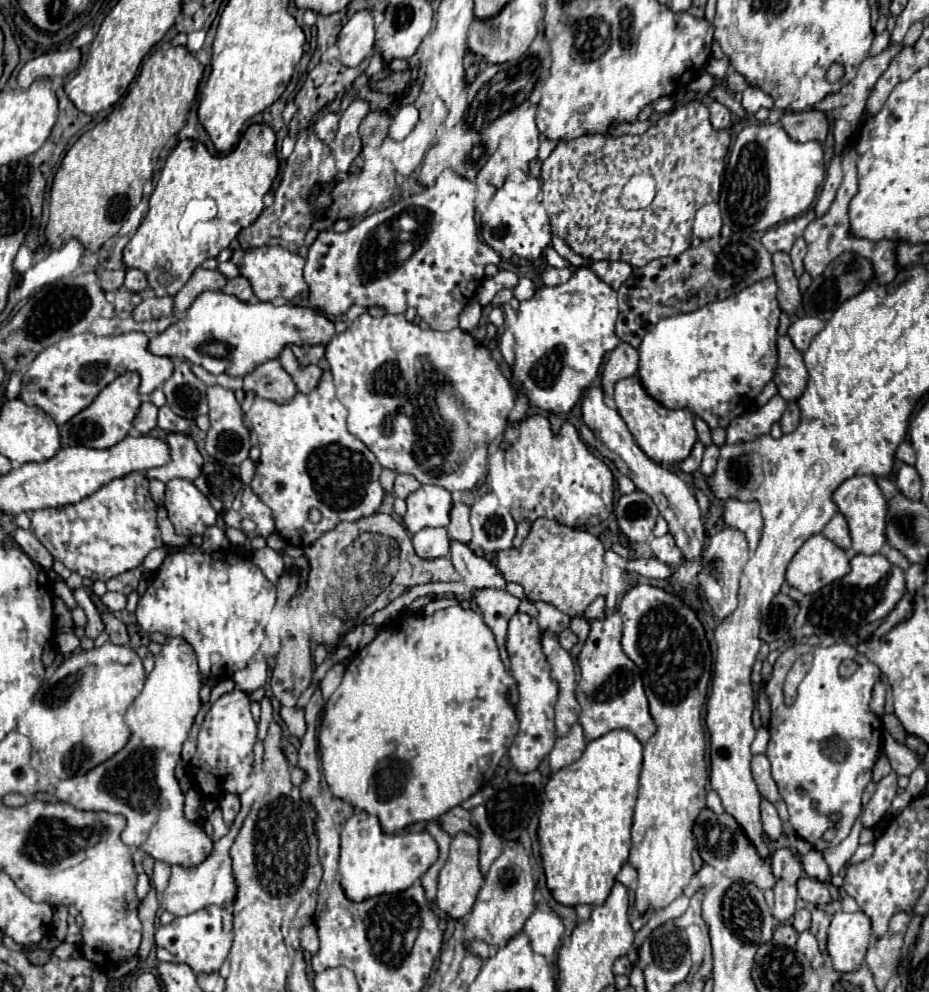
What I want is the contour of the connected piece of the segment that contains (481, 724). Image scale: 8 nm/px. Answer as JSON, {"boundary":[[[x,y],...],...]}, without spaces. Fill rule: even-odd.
{"boundary":[[[450,606],[444,610],[434,612],[432,616],[406,616],[402,618],[400,626],[394,630],[390,626],[382,628],[380,634],[360,652],[354,654],[350,664],[346,666],[342,684],[338,690],[330,696],[326,710],[324,710],[324,722],[318,734],[318,748],[320,748],[320,758],[324,766],[324,778],[328,782],[330,792],[356,806],[366,810],[368,814],[376,814],[380,818],[380,824],[384,832],[398,832],[408,824],[414,822],[428,822],[434,820],[472,794],[476,794],[496,772],[500,758],[508,752],[508,748],[514,742],[514,736],[518,732],[518,718],[516,718],[516,682],[514,678],[504,670],[504,664],[500,660],[500,652],[494,640],[492,630],[484,624],[482,616],[476,614],[474,610],[464,610],[460,606]]]}

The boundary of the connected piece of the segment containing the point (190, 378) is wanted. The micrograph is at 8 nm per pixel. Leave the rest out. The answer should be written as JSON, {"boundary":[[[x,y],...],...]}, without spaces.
{"boundary":[[[178,364],[174,374],[164,382],[164,394],[168,398],[168,406],[174,414],[196,420],[202,414],[208,414],[206,400],[206,384],[194,376],[190,364]]]}

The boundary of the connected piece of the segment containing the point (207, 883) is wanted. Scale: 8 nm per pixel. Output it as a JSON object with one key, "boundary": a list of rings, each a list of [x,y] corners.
{"boundary":[[[246,794],[242,796],[242,808],[234,820],[234,824],[230,826],[228,834],[220,840],[214,842],[214,850],[212,854],[196,868],[192,870],[184,870],[180,866],[172,866],[172,876],[170,876],[170,882],[166,886],[166,890],[160,894],[160,908],[174,914],[174,916],[186,916],[186,914],[192,914],[208,904],[216,904],[216,906],[226,906],[226,902],[234,900],[234,894],[236,894],[236,884],[234,884],[234,876],[232,876],[232,866],[230,866],[230,846],[238,834],[238,830],[242,828],[242,822],[244,818],[248,816],[250,812],[250,804],[252,804],[252,794]]]}

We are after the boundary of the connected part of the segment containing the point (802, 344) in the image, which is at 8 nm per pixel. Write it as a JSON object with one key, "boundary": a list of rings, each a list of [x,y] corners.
{"boundary":[[[802,316],[802,318],[798,318],[796,322],[790,324],[788,336],[792,338],[794,346],[796,346],[800,352],[804,352],[804,350],[810,346],[812,338],[814,338],[822,328],[824,328],[824,322],[822,322],[820,318]]]}

